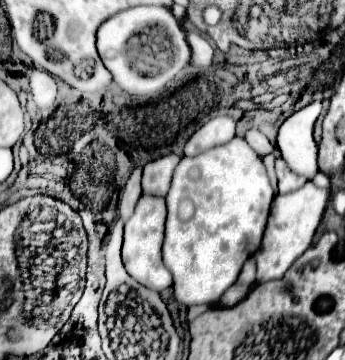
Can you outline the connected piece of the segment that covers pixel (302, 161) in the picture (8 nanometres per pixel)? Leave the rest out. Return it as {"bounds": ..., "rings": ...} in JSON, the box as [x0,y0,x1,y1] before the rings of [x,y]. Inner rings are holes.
{"bounds":[278,102,322,180],"rings":[[[312,102],[294,112],[278,130],[278,150],[288,166],[312,180],[318,172],[318,142],[314,140],[314,124],[322,112],[322,102]]]}

